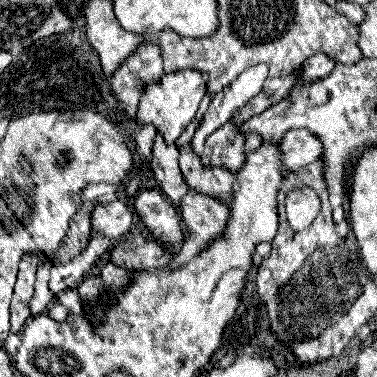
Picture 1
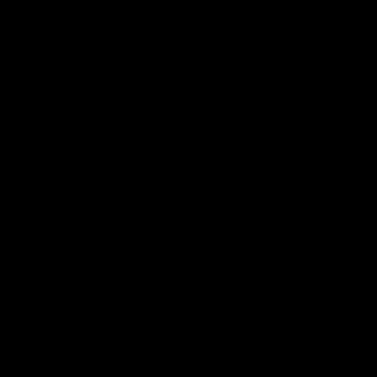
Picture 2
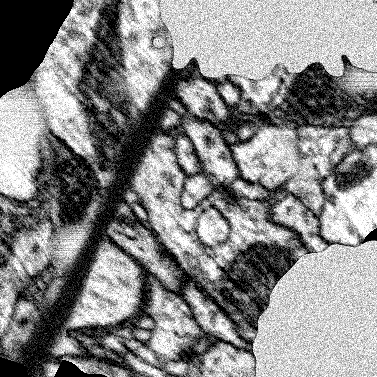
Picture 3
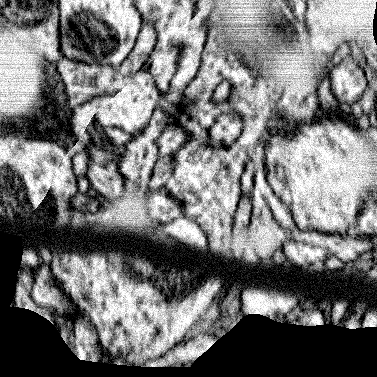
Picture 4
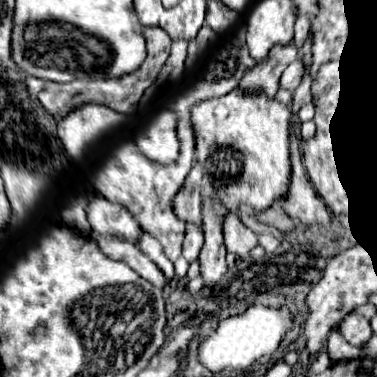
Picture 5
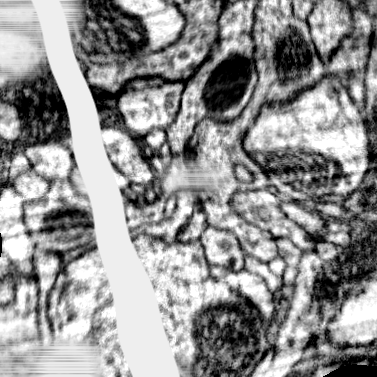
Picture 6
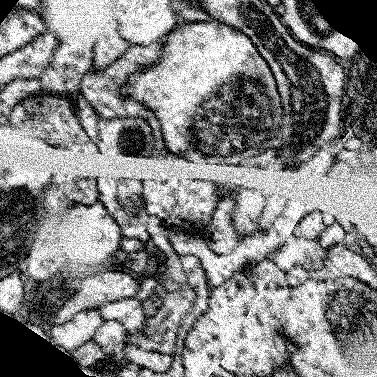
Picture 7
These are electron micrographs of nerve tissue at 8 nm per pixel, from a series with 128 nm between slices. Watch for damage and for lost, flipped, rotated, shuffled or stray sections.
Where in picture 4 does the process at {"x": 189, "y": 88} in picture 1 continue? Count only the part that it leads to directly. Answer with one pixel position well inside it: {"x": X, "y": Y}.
{"x": 127, "y": 102}

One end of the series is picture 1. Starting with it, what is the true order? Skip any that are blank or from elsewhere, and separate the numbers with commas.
1, 3, 4, 5, 6, 7

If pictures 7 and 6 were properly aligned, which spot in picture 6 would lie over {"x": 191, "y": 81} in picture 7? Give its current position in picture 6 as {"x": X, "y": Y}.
{"x": 294, "y": 108}

